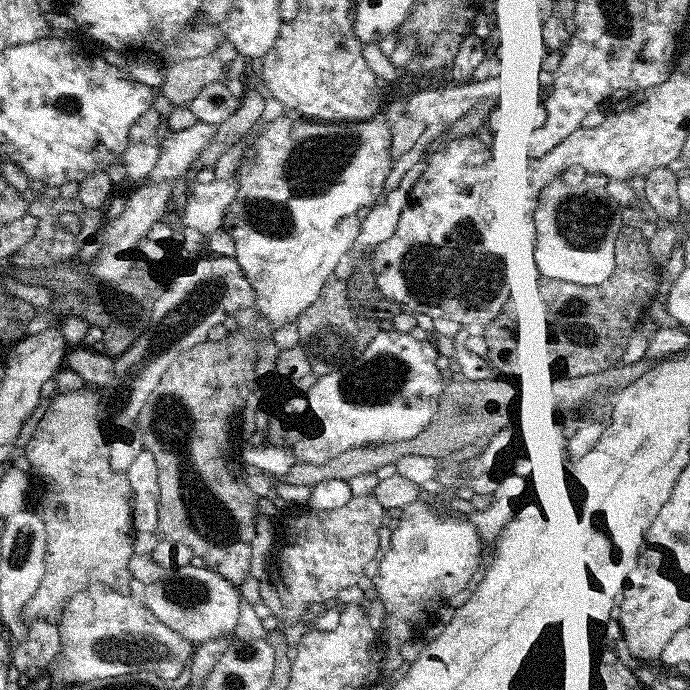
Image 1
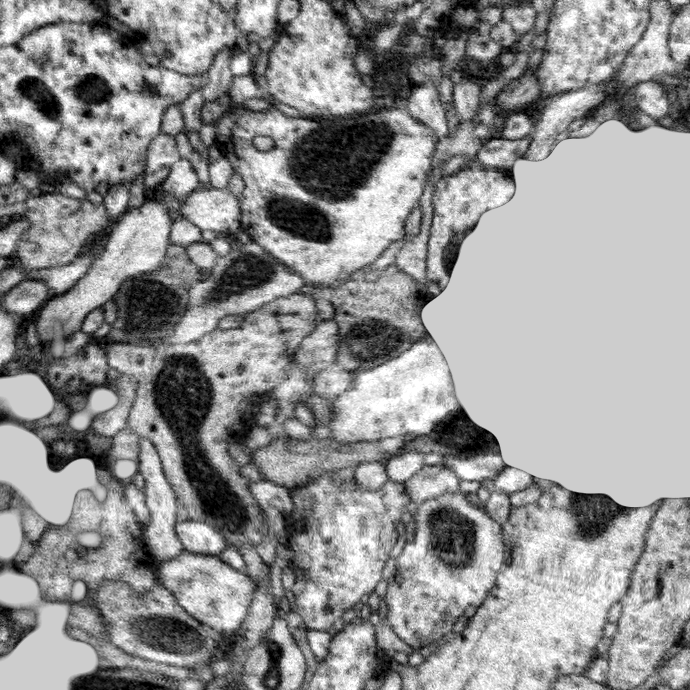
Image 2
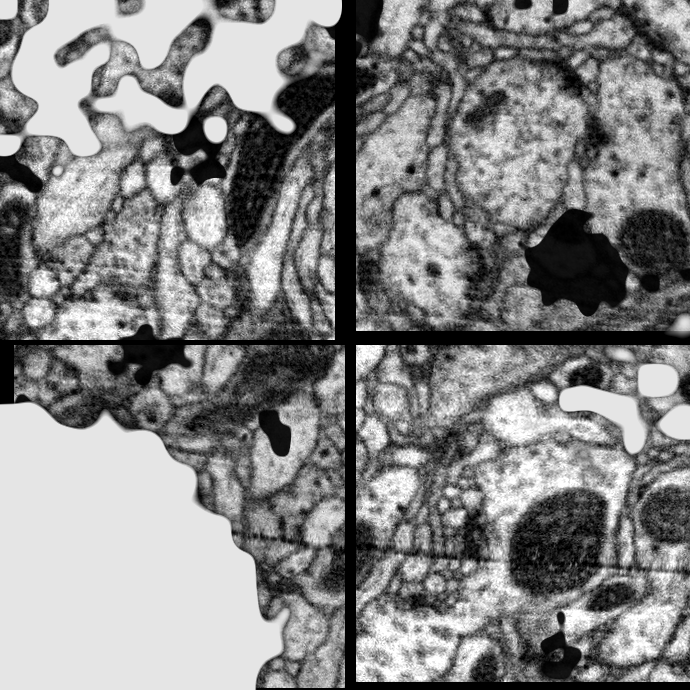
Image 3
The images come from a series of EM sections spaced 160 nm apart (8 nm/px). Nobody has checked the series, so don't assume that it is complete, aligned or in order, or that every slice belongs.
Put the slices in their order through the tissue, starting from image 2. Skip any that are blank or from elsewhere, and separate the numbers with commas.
2, 1, 3

